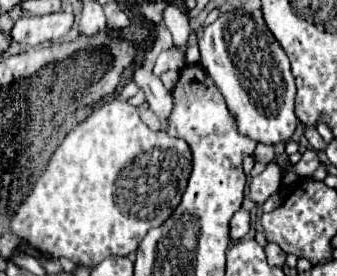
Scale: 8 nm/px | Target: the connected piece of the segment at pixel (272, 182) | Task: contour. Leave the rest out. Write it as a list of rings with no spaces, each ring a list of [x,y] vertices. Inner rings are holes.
[[[270,162],[266,170],[252,180],[248,188],[248,196],[256,204],[264,204],[272,194],[280,190],[280,184],[282,184],[282,168],[276,162]]]

